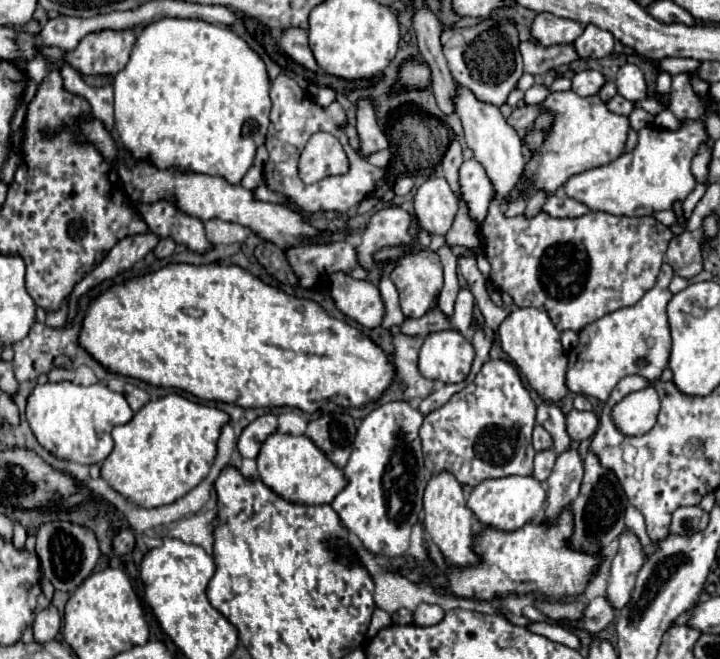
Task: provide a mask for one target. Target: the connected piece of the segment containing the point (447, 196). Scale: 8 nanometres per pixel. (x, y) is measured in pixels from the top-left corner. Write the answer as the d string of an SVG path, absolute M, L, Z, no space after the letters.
M428 178L414 196L418 224L430 234L446 234L456 218L458 198L446 178Z

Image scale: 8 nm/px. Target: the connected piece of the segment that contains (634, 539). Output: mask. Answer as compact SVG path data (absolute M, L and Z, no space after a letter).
M626 528L626 532L620 534L620 546L612 560L612 574L606 590L606 596L614 608L622 608L630 600L636 574L642 568L642 564L644 564L642 544L638 536L630 528Z

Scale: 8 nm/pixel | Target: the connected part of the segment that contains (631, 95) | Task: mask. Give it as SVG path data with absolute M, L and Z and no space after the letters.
M624 64L618 70L616 86L618 86L618 94L622 94L630 102L636 102L636 100L642 100L648 96L644 74L636 64Z

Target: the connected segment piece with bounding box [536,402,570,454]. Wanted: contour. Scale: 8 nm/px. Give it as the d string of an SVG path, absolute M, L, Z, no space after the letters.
M542 402L536 412L536 422L542 424L550 432L556 454L562 454L562 450L570 448L570 436L566 434L566 420L556 404Z

